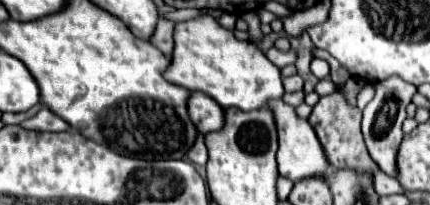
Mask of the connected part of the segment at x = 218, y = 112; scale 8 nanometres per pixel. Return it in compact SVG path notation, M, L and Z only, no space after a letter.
M191 93L193 99L189 99L189 115L193 115L193 123L197 123L197 129L207 135L213 131L221 131L225 127L225 111L213 103L207 95Z

